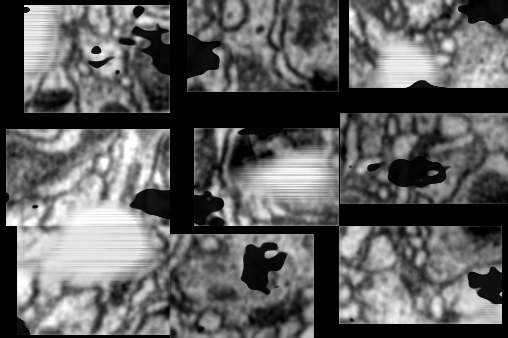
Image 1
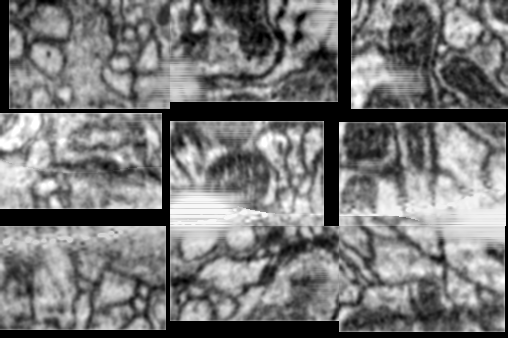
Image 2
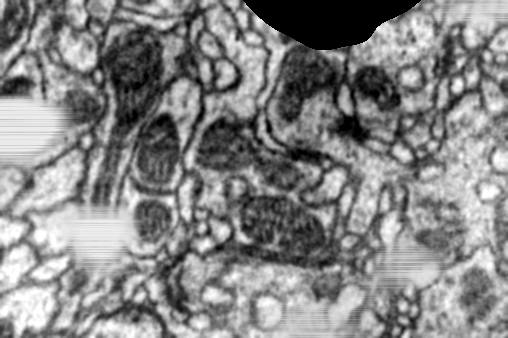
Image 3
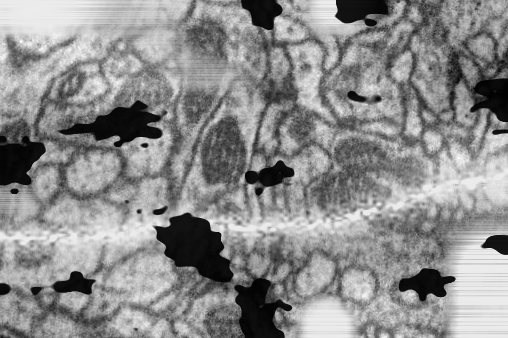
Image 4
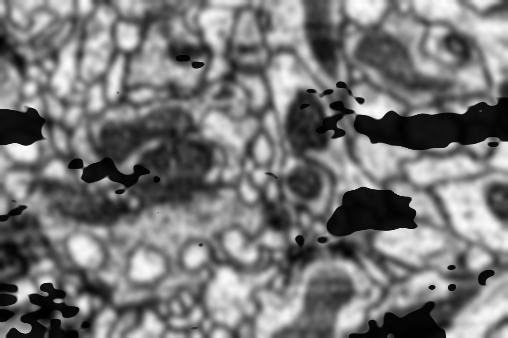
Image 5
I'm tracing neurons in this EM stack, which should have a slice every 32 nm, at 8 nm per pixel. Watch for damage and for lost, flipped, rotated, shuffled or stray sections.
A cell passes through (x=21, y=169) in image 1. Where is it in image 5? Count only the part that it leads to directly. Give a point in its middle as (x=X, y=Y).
(x=392, y=59)

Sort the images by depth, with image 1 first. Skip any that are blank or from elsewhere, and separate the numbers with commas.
1, 3, 2, 4, 5

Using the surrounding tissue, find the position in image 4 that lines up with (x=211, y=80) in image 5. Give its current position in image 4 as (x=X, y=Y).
(x=316, y=114)

